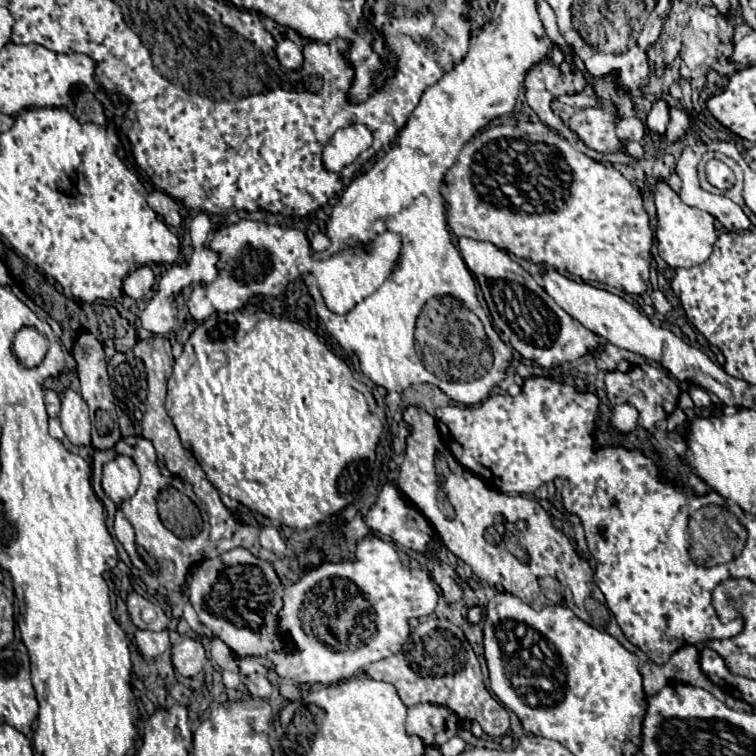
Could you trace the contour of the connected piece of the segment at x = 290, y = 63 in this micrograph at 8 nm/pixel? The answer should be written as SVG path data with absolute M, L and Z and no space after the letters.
M283 38L278 42L275 48L275 54L279 58L279 62L287 68L287 70L297 70L303 64L303 54L301 54L301 46L289 38Z

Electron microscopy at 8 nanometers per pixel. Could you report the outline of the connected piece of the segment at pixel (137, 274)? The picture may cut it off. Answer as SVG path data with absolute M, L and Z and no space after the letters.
M149 265L139 266L135 270L129 272L129 276L123 282L123 290L127 296L131 298L143 298L151 288L153 288L156 281L156 276Z

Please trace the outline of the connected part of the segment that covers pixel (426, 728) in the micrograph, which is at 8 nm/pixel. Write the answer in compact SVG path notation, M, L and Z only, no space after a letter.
M417 704L407 712L407 734L423 740L425 746L441 746L459 730L457 716L437 704Z

